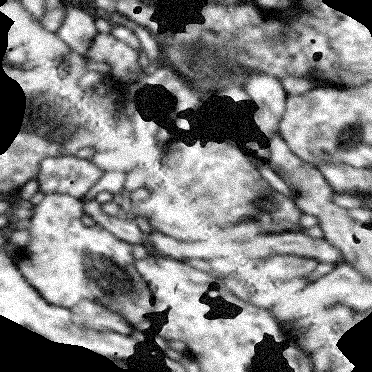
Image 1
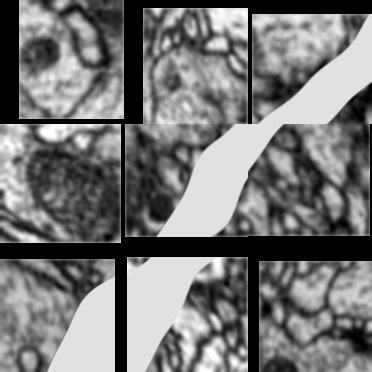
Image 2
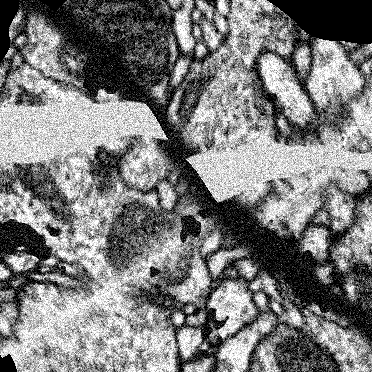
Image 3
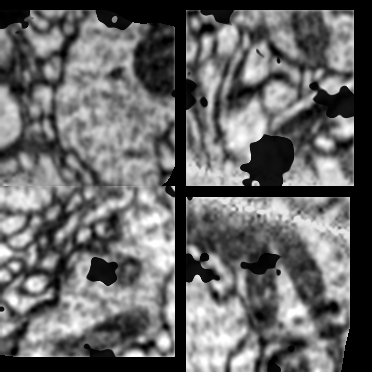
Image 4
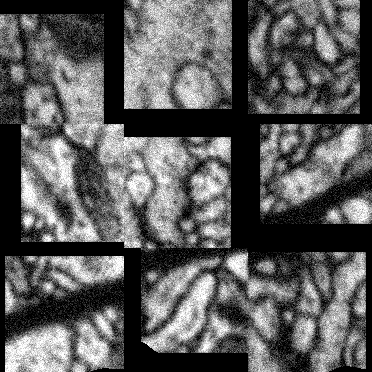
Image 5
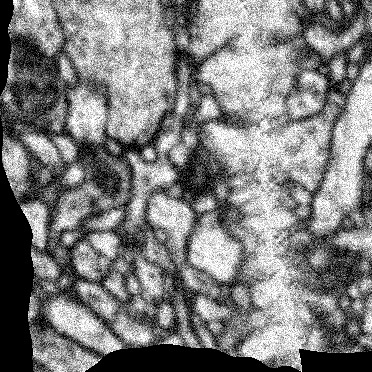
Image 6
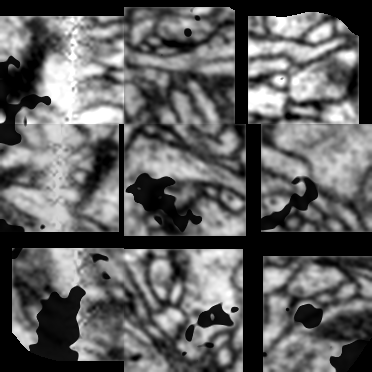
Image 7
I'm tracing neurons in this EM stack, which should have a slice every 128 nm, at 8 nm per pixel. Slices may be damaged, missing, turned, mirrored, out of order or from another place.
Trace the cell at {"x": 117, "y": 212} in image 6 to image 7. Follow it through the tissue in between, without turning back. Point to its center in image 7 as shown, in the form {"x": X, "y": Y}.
{"x": 205, "y": 106}

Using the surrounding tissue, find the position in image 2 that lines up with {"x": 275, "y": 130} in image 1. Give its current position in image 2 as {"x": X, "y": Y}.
{"x": 103, "y": 100}

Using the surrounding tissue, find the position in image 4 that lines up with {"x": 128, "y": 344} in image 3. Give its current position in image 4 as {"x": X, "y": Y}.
{"x": 98, "y": 120}

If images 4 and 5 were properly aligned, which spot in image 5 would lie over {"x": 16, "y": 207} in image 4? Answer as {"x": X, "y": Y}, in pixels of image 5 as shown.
{"x": 356, "y": 140}

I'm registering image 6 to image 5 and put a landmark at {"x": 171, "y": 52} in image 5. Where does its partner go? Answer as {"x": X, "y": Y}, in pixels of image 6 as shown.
{"x": 211, "y": 38}

